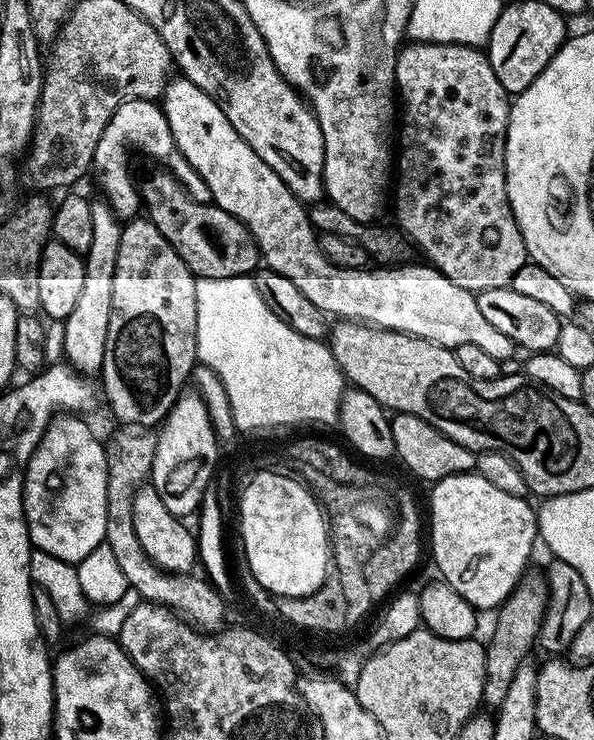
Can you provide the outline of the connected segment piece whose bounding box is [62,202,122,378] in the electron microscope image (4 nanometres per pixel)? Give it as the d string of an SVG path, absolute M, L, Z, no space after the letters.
M107 202L93 203L92 213L94 214L94 239L90 241L90 250L83 257L82 295L79 296L68 319L62 324L65 356L63 359L88 378L95 377L99 373L104 361L106 330L110 326L110 310L114 298L114 270L118 266L118 242L122 227L121 221Z

